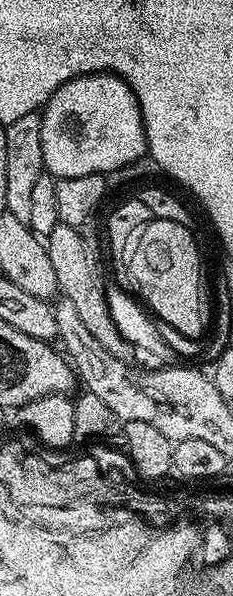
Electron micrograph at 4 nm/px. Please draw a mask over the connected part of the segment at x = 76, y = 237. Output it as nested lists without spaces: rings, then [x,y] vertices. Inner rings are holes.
[[[61,223],[46,235],[57,290],[63,297],[70,299],[70,303],[74,303],[74,308],[78,311],[78,319],[82,319],[82,324],[90,330],[90,335],[94,335],[94,339],[98,339],[98,343],[102,343],[102,347],[106,347],[110,355],[131,362],[134,348],[119,334],[118,327],[111,318],[110,307],[107,306],[106,281],[100,278],[100,265],[96,262],[87,239],[80,233],[83,232],[77,226]]]

